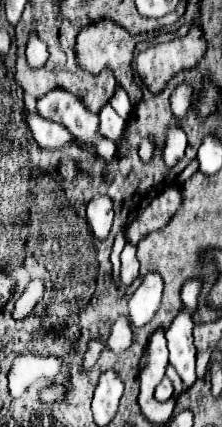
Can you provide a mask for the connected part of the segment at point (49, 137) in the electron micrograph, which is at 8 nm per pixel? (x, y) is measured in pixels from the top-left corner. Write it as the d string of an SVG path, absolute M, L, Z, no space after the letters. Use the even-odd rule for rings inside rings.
M28 110L28 126L34 134L34 140L38 142L40 148L46 148L46 150L58 150L58 148L64 148L66 144L72 144L72 146L78 146L82 150L88 150L88 152L96 152L94 146L90 146L90 142L80 142L76 140L68 128L60 126L60 124L54 124L54 122L48 122L48 120L40 120L40 116L36 114L36 110Z

